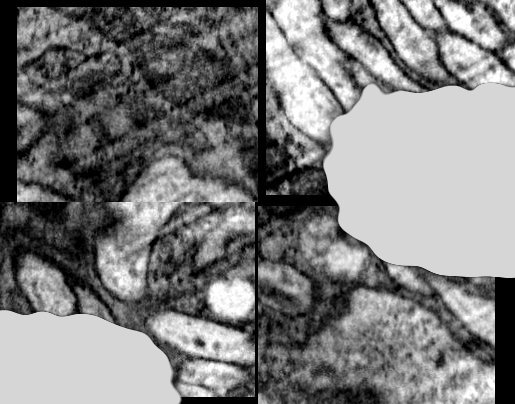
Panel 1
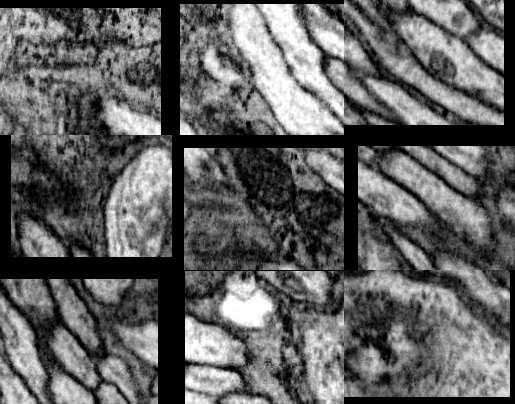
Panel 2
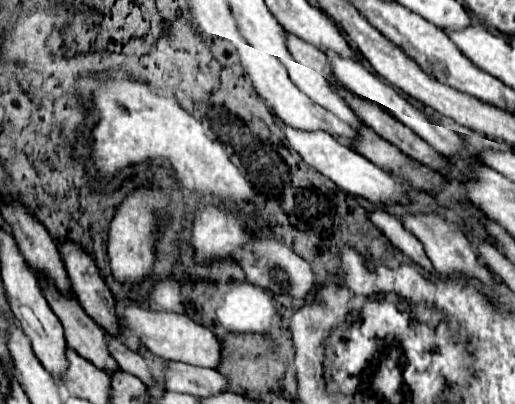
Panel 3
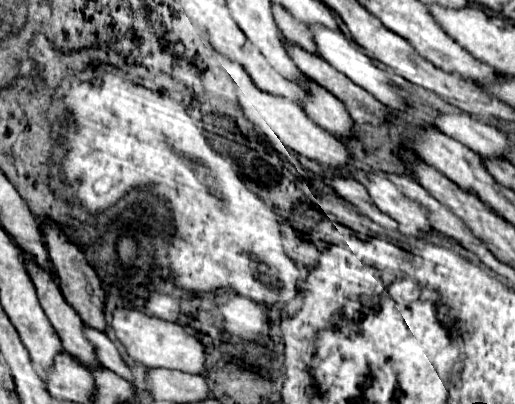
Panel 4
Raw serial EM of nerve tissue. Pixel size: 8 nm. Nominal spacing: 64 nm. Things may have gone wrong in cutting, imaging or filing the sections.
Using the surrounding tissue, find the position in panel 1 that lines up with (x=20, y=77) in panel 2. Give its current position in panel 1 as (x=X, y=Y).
(x=47, y=76)

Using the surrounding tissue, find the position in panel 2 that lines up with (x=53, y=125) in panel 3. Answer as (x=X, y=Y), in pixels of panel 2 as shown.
(x=29, y=127)

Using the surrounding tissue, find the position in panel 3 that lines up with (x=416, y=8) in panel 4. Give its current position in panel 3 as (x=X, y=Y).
(x=413, y=19)

